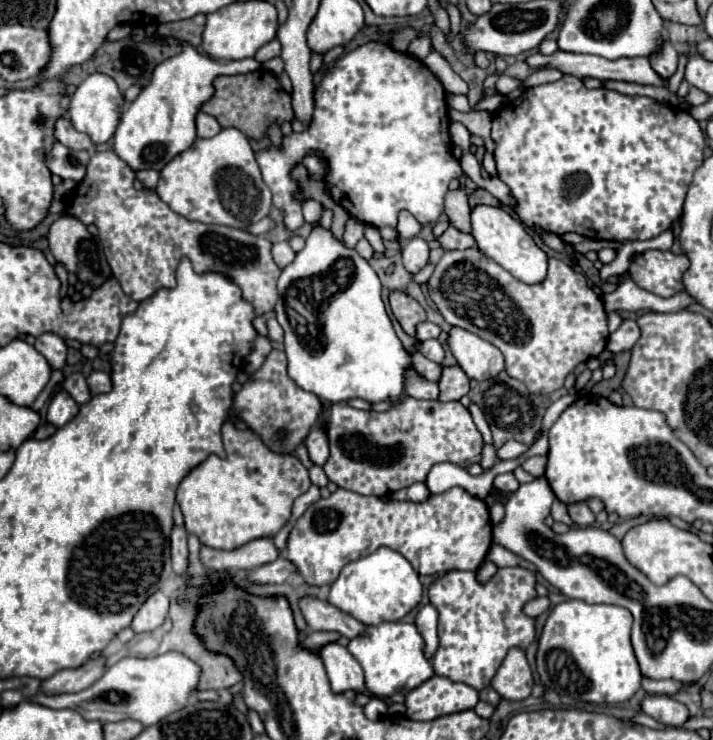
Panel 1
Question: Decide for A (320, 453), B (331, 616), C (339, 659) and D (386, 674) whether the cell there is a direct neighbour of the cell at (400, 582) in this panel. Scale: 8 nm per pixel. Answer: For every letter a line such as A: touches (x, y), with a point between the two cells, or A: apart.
A: apart
B: touches (344, 611)
C: apart
D: touches (382, 620)

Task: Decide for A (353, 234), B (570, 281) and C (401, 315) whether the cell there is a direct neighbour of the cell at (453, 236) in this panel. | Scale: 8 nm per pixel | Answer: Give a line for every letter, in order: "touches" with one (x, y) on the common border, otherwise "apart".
A: apart
B: touches (459, 249)
C: apart

